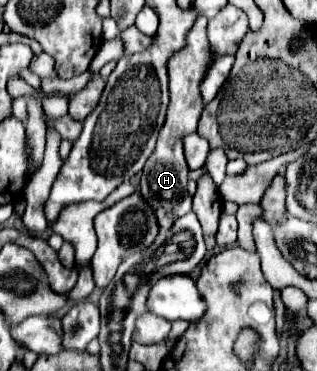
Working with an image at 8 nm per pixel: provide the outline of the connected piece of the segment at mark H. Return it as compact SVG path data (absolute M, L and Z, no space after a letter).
M199 16L195 20L195 24L191 26L191 30L187 32L185 46L181 50L173 52L167 62L169 94L171 94L167 120L159 132L157 148L143 168L143 176L141 176L141 184L139 184L141 196L155 210L159 224L165 224L165 226L169 226L171 222L175 222L177 218L185 216L191 210L191 196L187 194L189 168L187 168L187 162L183 156L183 138L197 130L197 122L199 122L199 116L203 110L201 96L199 96L199 82L203 80L203 74L207 72L211 58L215 58L215 56L209 52L209 46L207 46L205 16Z

